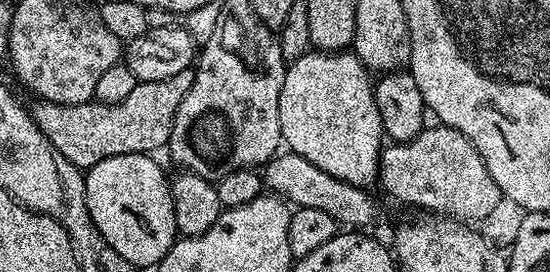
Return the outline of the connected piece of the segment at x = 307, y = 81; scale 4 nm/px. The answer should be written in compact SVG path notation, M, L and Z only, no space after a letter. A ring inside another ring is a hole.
M310 50L305 55L300 56L299 59L292 61L286 67L285 77L283 78L283 90L279 94L279 126L281 127L281 138L284 147L290 152L307 158L307 162L319 166L319 170L327 170L327 174L331 174L351 186L368 189L370 187L369 184L376 185L381 170L381 153L383 151L381 140L383 141L383 133L381 131L379 110L375 106L375 98L373 97L373 86L374 81L371 79L370 73L361 65L359 57L354 56L352 51L349 50L344 52L318 52L316 50Z

